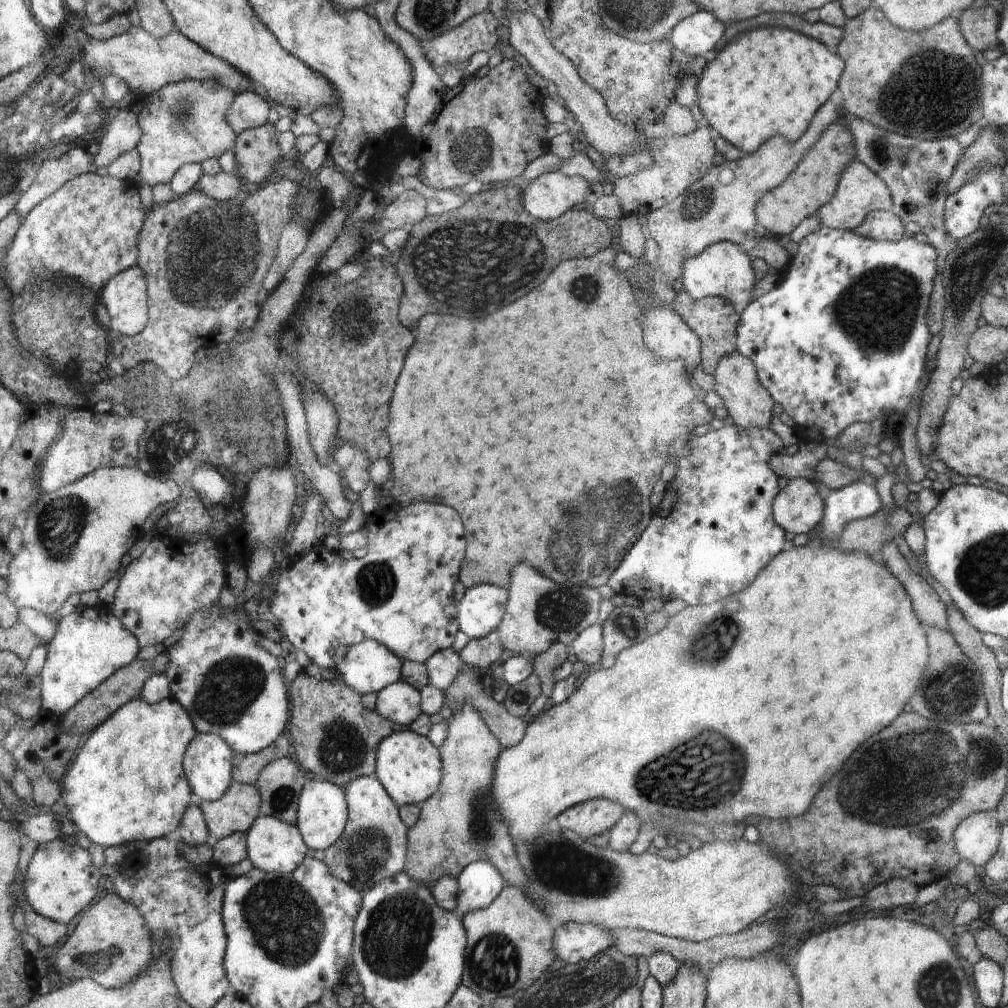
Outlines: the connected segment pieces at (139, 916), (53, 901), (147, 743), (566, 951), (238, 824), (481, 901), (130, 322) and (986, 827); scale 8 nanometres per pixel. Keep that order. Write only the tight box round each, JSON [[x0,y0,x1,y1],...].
[[52,892,152,988],[24,839,100,925],[60,696,198,848],[554,923,613,965],[197,781,260,842],[457,858,506,918],[99,266,148,337],[954,810,1001,868]]

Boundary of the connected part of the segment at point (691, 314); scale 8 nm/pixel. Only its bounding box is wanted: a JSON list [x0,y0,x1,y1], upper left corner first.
[671,288,740,374]

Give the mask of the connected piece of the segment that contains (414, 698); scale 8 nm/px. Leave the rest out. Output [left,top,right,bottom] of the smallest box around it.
[375,679,421,728]

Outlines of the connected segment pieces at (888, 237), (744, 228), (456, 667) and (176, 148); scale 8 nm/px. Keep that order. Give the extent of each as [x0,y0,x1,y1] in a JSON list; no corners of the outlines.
[[853,210,904,242],[645,99,841,282],[425,648,466,692],[134,79,237,187]]

